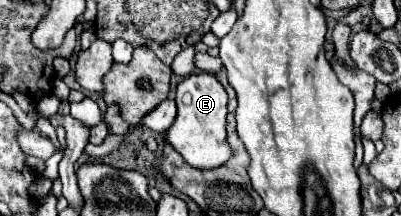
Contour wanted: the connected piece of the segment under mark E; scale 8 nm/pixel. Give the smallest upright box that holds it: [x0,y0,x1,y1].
[164,73,230,169]

